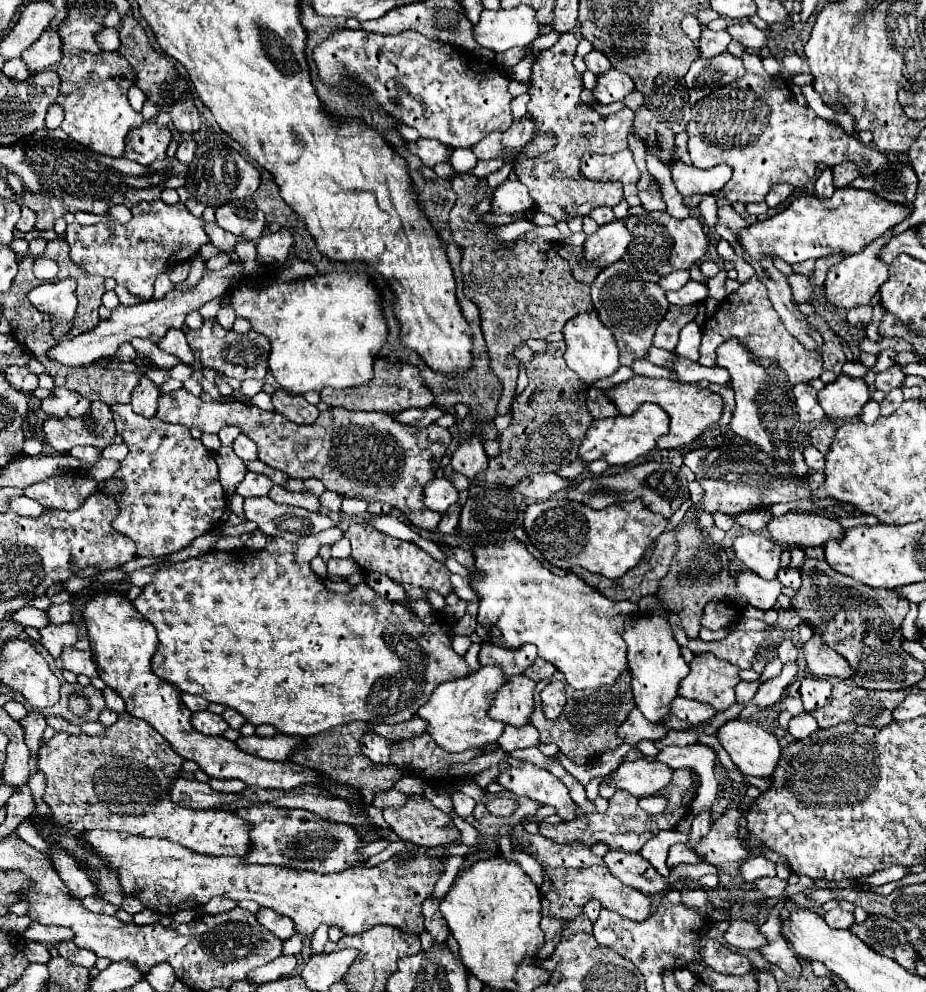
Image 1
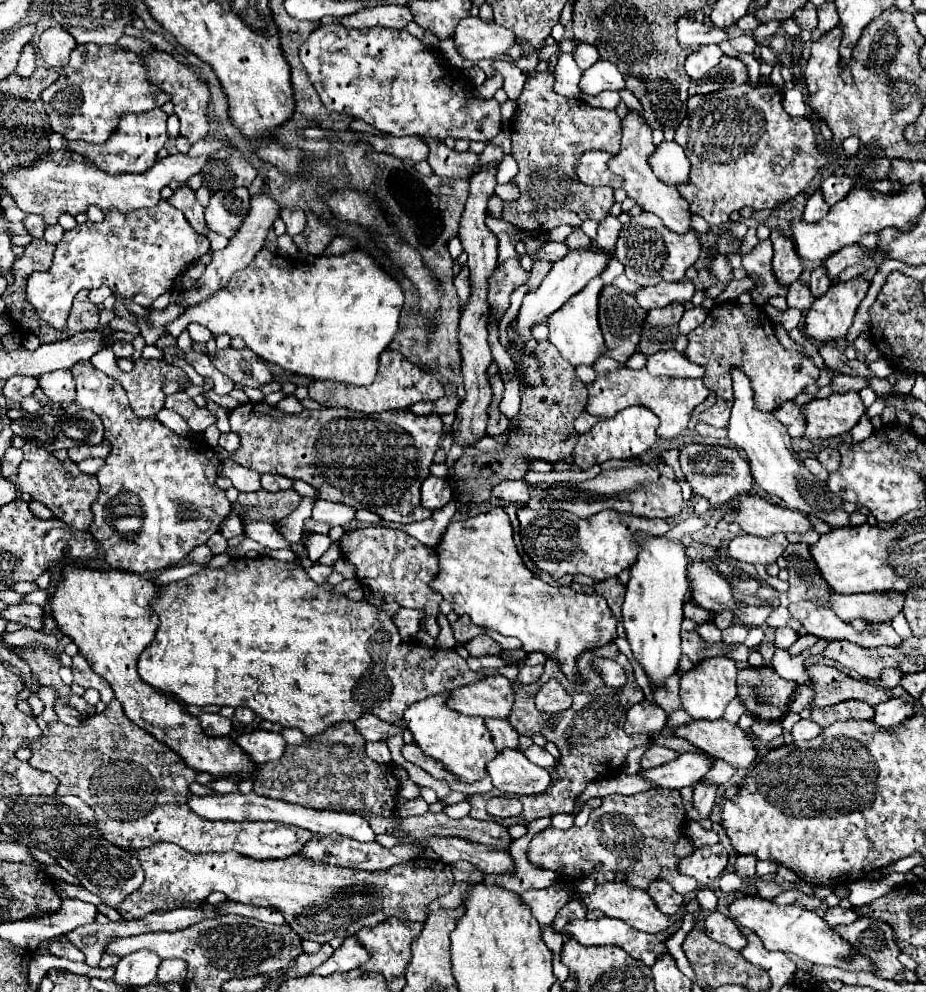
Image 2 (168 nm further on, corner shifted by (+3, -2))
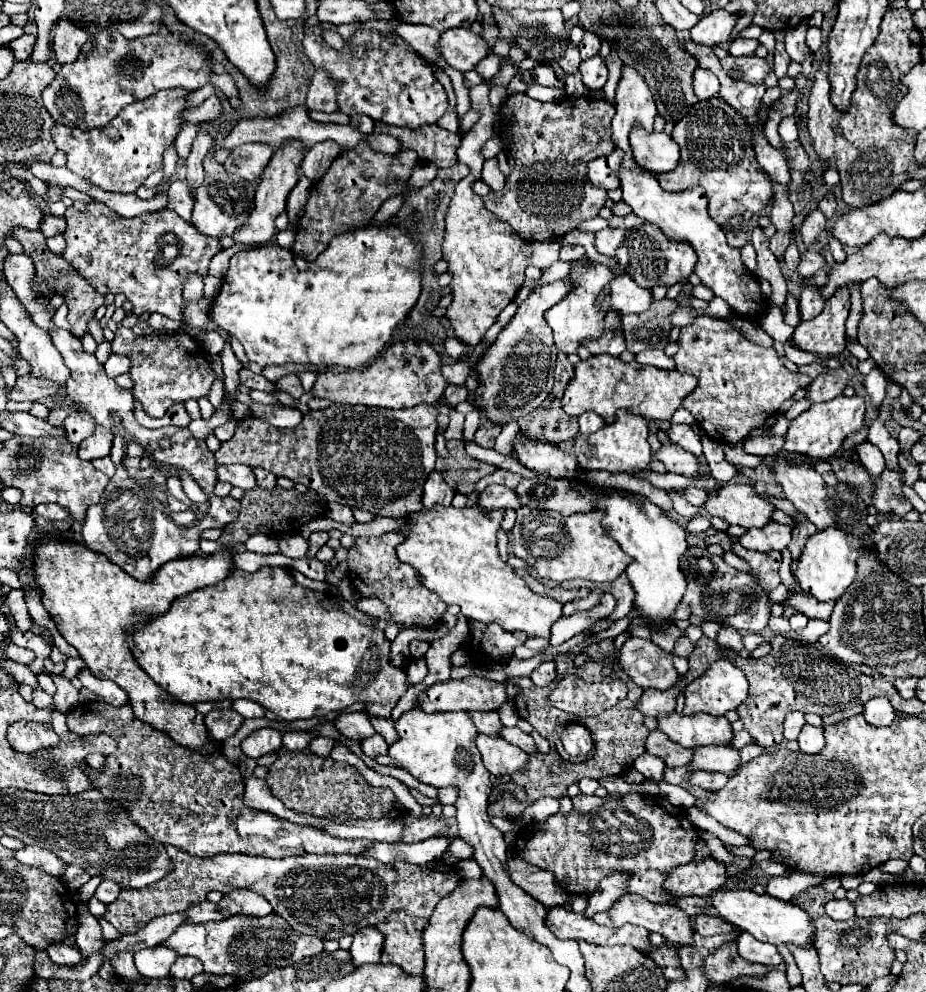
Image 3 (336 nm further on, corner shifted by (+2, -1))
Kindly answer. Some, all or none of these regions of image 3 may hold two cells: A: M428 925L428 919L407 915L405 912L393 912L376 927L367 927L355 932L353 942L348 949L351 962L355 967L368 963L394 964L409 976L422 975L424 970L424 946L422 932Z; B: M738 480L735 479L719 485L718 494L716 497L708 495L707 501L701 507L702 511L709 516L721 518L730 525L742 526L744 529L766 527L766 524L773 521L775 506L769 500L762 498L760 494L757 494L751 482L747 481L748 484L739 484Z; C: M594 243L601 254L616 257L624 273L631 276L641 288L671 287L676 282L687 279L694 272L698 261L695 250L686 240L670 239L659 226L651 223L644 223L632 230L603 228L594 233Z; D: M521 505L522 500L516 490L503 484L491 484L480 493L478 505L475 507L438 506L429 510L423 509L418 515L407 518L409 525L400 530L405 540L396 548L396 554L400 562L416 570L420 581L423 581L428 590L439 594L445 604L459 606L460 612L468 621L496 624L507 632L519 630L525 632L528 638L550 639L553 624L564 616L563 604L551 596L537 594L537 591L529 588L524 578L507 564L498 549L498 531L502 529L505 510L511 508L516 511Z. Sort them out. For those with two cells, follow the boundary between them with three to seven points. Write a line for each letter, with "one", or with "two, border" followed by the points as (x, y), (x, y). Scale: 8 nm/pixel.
A: two, border (376, 926), (383, 936), (379, 956), (380, 962)
B: one
C: two, border (626, 230), (623, 241), (615, 250), (616, 256)
D: two, border (476, 506), (484, 510), (505, 509)

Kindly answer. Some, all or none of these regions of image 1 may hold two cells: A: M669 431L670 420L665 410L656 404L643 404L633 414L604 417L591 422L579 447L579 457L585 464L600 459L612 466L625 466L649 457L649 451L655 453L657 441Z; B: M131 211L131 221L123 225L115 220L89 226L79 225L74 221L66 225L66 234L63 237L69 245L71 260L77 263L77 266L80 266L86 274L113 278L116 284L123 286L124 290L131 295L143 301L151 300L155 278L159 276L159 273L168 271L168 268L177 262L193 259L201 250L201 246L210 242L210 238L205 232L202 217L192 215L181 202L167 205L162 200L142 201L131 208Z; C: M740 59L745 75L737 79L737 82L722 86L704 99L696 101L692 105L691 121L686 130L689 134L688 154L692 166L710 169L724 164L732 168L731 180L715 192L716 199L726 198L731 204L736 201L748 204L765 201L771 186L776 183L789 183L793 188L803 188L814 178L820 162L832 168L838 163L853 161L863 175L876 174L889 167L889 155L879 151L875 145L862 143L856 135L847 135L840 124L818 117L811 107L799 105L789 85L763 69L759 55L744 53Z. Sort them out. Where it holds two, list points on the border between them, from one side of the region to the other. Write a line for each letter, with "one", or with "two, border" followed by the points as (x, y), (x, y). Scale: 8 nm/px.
A: one
B: one
C: one

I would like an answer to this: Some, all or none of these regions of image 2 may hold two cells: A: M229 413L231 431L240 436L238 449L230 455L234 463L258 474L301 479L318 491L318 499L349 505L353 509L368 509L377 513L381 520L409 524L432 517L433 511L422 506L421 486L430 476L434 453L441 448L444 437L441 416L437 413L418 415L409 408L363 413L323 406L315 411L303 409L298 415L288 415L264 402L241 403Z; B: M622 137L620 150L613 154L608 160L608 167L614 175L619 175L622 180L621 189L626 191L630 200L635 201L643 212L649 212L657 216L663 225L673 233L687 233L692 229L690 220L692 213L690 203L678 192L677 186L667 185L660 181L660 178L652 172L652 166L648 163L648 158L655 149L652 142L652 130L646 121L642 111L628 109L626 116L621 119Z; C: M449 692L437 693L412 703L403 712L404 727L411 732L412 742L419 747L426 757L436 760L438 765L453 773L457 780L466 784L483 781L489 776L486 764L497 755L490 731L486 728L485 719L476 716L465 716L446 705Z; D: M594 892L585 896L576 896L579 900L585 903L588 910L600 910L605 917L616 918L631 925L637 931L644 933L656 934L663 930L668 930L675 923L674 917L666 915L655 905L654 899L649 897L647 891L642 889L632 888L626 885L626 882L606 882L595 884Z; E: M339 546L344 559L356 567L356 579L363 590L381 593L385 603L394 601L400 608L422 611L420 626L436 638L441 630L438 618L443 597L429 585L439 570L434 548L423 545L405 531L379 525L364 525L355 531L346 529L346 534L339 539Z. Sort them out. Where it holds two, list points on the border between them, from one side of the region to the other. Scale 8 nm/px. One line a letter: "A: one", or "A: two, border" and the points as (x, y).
A: one
B: one
C: one
D: one
E: one

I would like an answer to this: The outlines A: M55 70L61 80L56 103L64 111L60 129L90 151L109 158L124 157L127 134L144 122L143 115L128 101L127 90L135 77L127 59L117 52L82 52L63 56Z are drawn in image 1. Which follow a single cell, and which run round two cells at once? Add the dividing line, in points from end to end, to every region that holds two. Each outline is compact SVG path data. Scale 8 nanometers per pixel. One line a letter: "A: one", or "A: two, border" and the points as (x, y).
A: one

